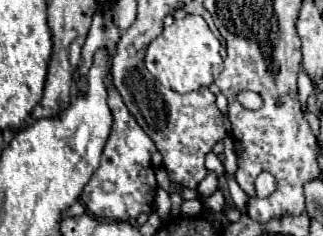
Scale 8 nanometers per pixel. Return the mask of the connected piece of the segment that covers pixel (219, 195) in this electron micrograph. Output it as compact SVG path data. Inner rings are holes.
M217 188L211 196L205 196L203 198L203 208L215 212L215 214L221 214L223 212L223 206L225 206L225 198L223 198L223 192Z

